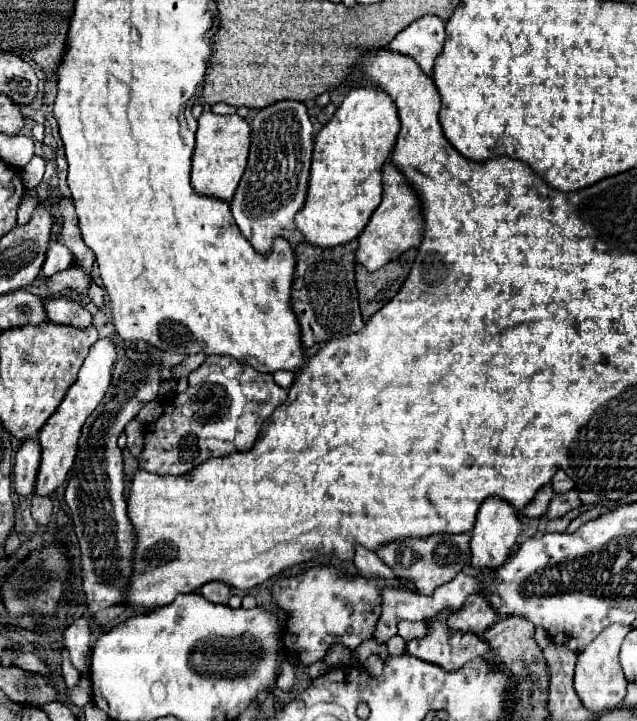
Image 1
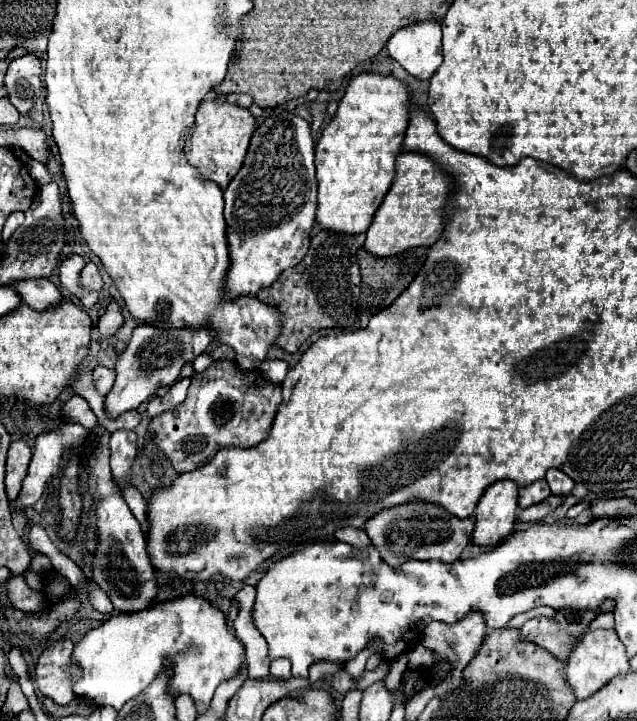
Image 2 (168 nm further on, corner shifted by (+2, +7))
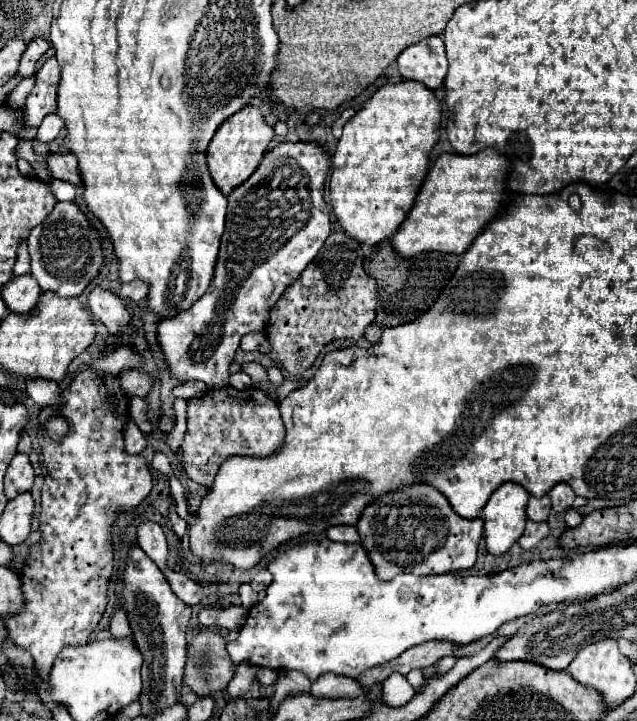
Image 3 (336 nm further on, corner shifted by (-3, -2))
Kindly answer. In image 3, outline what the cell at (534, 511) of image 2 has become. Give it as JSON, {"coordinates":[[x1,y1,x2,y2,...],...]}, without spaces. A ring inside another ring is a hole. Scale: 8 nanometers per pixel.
{"coordinates":[[527,521,527,527,519,539,519,545,523,549,533,549,541,539,545,539,549,535,549,523,537,523,537,521]]}

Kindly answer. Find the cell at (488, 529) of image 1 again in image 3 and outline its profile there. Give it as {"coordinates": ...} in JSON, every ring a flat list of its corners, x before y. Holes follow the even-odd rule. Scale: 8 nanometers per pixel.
{"coordinates":[[517,483,501,485,487,501,481,517,485,521,485,543,493,555,503,555,525,529,525,505,529,493]]}

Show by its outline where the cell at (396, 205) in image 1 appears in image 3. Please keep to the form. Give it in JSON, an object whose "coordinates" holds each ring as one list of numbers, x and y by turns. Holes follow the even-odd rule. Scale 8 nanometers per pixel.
{"coordinates":[[483,149,475,155,441,153,431,163,403,225,399,225,397,233,391,237,393,251,401,253,401,257,413,257,427,251,463,253,477,233,497,215,511,193,503,185,507,175,505,167,507,161,497,149]]}

